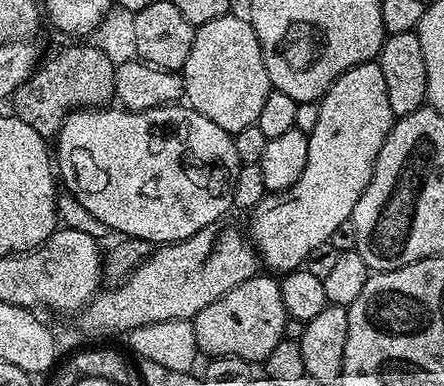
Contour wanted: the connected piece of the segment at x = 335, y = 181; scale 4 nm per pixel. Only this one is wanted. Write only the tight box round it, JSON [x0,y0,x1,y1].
[248,60,395,275]

